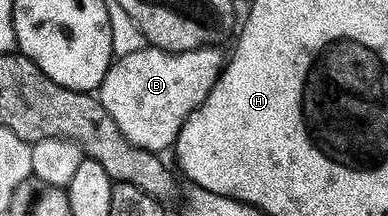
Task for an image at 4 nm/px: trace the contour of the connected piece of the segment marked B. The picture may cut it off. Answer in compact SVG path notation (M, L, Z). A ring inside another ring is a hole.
M146 46L135 50L135 54L116 57L101 83L100 102L107 114L111 114L115 126L132 144L148 152L164 153L164 148L172 149L176 145L179 130L189 115L205 101L207 94L211 94L223 67L221 50L217 46L206 46L186 52L165 52L161 48Z

